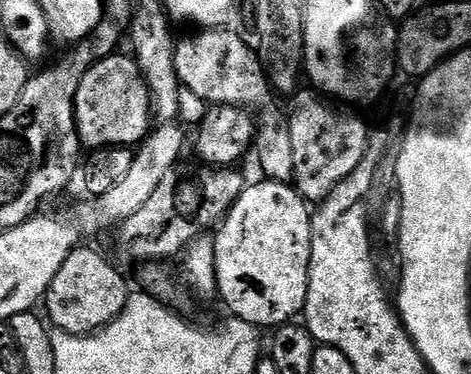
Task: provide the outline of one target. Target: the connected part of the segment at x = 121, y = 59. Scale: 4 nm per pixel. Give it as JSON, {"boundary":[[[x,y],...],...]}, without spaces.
{"boundary":[[[115,52],[86,72],[77,89],[74,118],[85,149],[91,147],[91,151],[97,152],[116,146],[137,147],[152,130],[150,88],[137,61],[130,56],[125,58],[122,52]]]}

